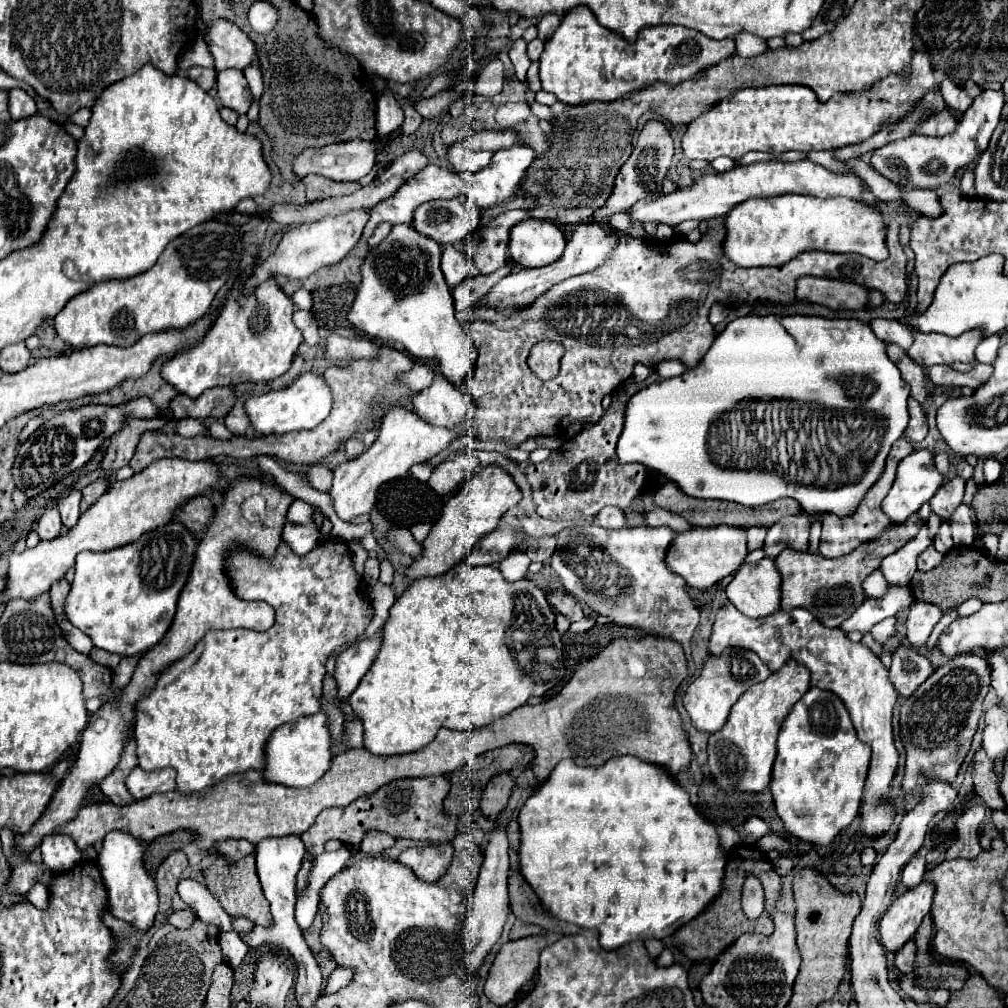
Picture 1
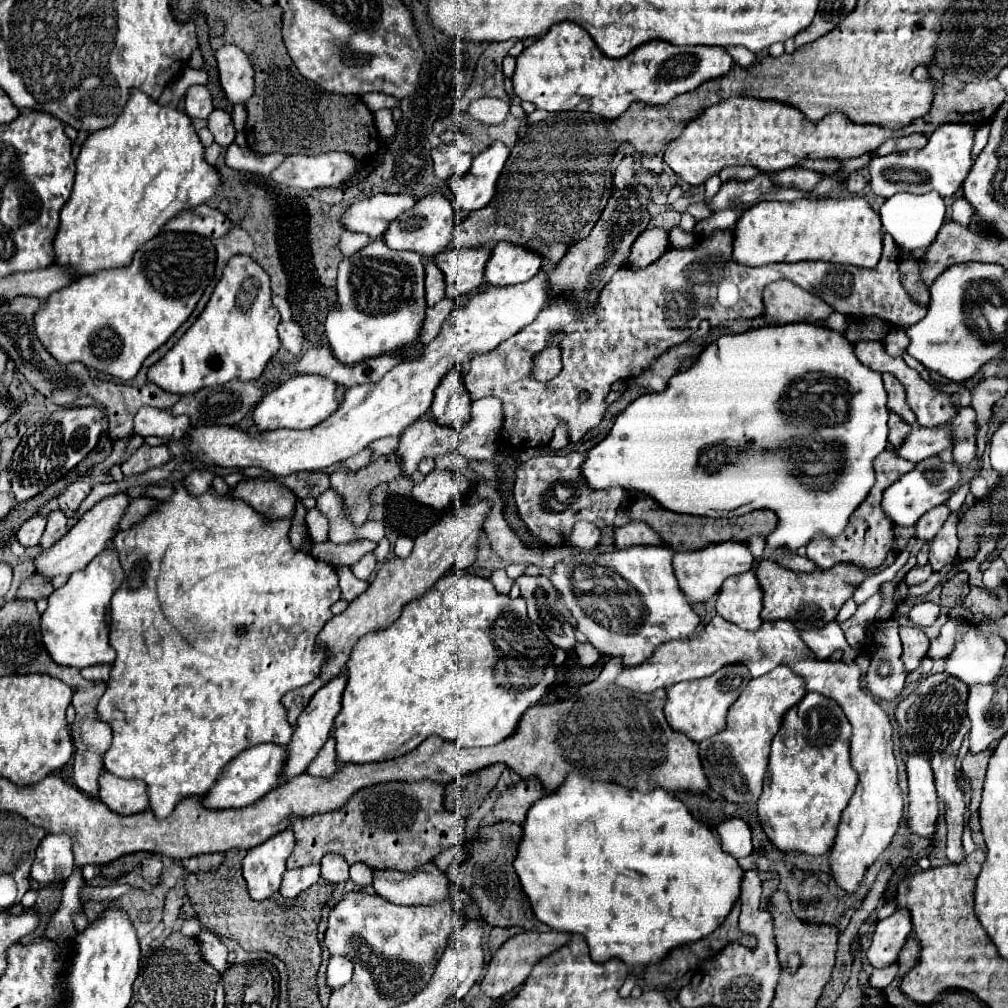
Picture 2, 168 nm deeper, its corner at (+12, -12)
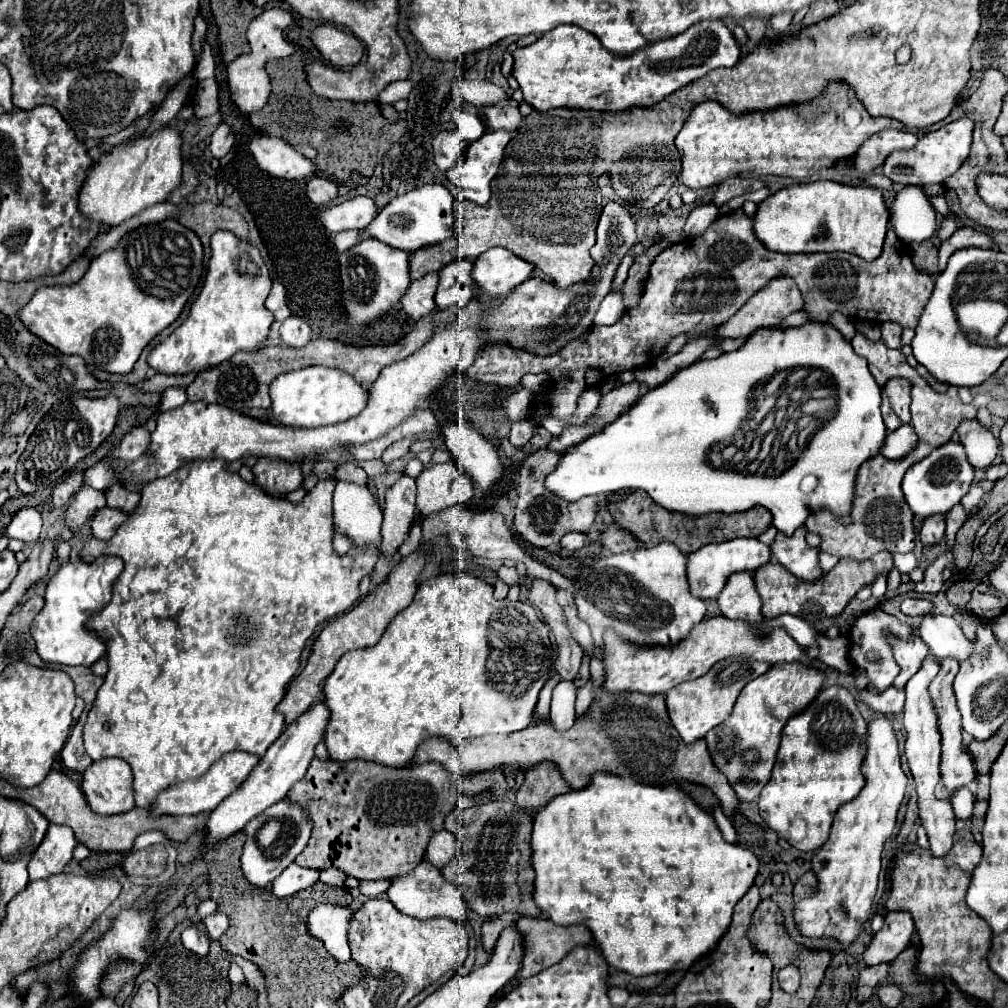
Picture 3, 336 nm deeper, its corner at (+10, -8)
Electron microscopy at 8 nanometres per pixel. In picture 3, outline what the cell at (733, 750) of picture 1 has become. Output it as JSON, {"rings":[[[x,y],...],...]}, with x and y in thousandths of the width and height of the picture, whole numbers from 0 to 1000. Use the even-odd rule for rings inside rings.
{"rings":[[[790,656],[770,658],[762,668],[750,672],[750,676],[744,676],[734,686],[726,709],[700,729],[708,759],[720,769],[734,795],[748,795],[754,789],[756,781],[764,773],[774,739],[774,727],[780,715],[798,705],[810,693],[815,678],[817,668],[810,662],[802,662]]]}

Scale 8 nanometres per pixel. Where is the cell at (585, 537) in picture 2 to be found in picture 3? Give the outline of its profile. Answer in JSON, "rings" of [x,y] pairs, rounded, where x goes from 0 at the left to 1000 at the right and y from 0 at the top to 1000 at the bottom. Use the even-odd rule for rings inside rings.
{"rings":[[[562,529],[562,533],[556,537],[556,543],[563,545],[563,547],[571,547],[583,539],[585,539],[585,533],[579,529]]]}

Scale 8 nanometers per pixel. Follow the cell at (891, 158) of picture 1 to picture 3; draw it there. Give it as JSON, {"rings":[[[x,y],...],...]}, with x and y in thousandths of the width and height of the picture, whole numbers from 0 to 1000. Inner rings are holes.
{"rings":[[[954,116],[950,120],[944,120],[933,126],[931,130],[919,132],[915,138],[911,138],[907,148],[885,150],[875,166],[877,174],[883,176],[887,182],[905,182],[905,184],[929,182],[933,184],[938,176],[948,172],[950,166],[958,160],[962,152],[962,142],[964,142],[964,130],[966,130],[966,118]]]}

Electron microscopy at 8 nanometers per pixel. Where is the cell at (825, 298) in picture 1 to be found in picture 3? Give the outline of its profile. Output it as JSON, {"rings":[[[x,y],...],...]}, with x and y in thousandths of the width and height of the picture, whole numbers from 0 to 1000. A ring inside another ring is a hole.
{"rings":[[[770,275],[756,289],[752,289],[730,313],[726,313],[722,318],[718,318],[710,326],[708,334],[710,336],[730,336],[730,334],[740,334],[756,324],[770,324],[778,314],[782,314],[788,309],[794,309],[796,303],[798,303],[796,291],[790,287],[790,281],[784,275]]]}

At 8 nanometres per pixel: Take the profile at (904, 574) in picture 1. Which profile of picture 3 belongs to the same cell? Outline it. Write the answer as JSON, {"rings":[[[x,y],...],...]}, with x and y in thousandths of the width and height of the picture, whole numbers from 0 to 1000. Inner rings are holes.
{"rings":[[[815,630],[810,634],[810,640],[812,640],[812,652],[810,654],[813,654],[813,658],[829,664],[831,668],[845,670],[845,660],[839,656],[839,646],[841,646],[839,632],[821,634]]]}

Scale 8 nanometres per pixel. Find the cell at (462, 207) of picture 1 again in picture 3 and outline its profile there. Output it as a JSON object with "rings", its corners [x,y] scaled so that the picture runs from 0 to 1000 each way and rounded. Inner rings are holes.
{"rings":[[[421,184],[417,188],[405,189],[385,203],[377,207],[371,219],[361,227],[369,237],[375,237],[391,247],[399,247],[403,251],[411,251],[423,243],[437,241],[448,235],[450,227],[450,209],[448,209],[448,193],[438,184]]]}

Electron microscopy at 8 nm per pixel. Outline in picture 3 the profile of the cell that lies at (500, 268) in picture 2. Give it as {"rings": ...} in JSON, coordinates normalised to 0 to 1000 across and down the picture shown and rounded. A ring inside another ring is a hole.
{"rings":[[[488,245],[472,255],[468,263],[468,277],[482,295],[502,295],[510,285],[528,273],[528,263],[512,255],[500,245]]]}

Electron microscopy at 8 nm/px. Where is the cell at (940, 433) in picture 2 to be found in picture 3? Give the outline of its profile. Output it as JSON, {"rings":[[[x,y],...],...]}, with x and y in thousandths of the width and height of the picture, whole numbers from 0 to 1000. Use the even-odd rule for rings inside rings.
{"rings":[[[893,422],[889,428],[879,432],[879,438],[873,443],[873,451],[879,455],[893,455],[909,443],[909,428],[903,422]]]}

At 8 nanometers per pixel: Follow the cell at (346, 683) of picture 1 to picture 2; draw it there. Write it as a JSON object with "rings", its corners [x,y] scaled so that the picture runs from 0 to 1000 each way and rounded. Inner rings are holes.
{"rings":[[[343,668],[327,674],[327,678],[317,682],[312,688],[312,691],[308,693],[306,701],[300,705],[300,711],[296,713],[296,719],[292,721],[292,731],[290,731],[288,739],[286,739],[286,743],[288,743],[288,759],[284,759],[284,775],[294,771],[296,767],[302,767],[306,757],[313,751],[317,741],[327,731],[327,725],[331,721],[331,713],[333,713],[333,709],[337,707],[337,701],[339,701],[339,688],[341,688],[341,684],[343,684]]]}

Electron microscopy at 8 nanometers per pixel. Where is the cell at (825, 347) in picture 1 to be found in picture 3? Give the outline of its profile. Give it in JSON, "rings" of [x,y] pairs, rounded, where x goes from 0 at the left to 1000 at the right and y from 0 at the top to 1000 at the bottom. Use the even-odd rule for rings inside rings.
{"rings":[[[802,318],[802,320],[798,320],[796,324],[784,324],[784,326],[752,326],[752,328],[748,328],[748,330],[744,332],[744,336],[742,336],[732,348],[728,348],[728,350],[718,350],[718,352],[714,352],[712,356],[694,356],[694,358],[690,358],[690,360],[687,360],[687,362],[675,366],[675,368],[673,368],[669,374],[665,374],[661,380],[657,380],[657,382],[645,386],[641,392],[637,392],[637,394],[633,396],[631,404],[625,404],[623,410],[617,410],[617,412],[615,412],[609,420],[605,420],[597,430],[587,432],[587,434],[583,434],[583,436],[571,439],[567,445],[563,445],[562,451],[556,453],[552,465],[542,473],[540,483],[542,483],[546,489],[550,489],[552,493],[560,495],[560,497],[573,497],[573,495],[577,495],[577,493],[581,493],[581,491],[607,489],[607,487],[615,487],[615,485],[627,485],[627,487],[639,485],[639,487],[649,495],[649,499],[653,499],[655,503],[659,503],[659,505],[663,505],[663,507],[681,509],[681,511],[730,509],[730,507],[742,507],[742,505],[746,505],[746,503],[750,503],[750,501],[756,501],[756,503],[760,503],[760,505],[766,509],[766,519],[768,519],[768,523],[770,523],[772,527],[784,531],[784,529],[788,529],[794,521],[798,521],[798,517],[802,515],[802,511],[808,509],[808,507],[825,505],[825,509],[831,509],[831,513],[841,511],[843,501],[845,501],[845,489],[847,489],[847,479],[849,479],[849,467],[851,467],[851,463],[853,463],[859,455],[863,455],[865,451],[871,451],[871,447],[873,447],[873,443],[875,443],[875,438],[877,438],[877,434],[879,434],[879,422],[877,422],[875,410],[873,410],[873,390],[875,390],[875,388],[873,388],[869,376],[865,374],[859,356],[853,354],[853,352],[849,352],[849,348],[845,346],[845,342],[835,334],[835,330],[833,330],[829,324],[825,324],[825,322],[821,322],[821,320],[808,320],[808,318]],[[774,366],[794,366],[794,370],[796,370],[796,372],[792,374],[792,378],[788,376],[788,382],[782,382],[782,386],[780,386],[780,388],[782,388],[782,402],[776,404],[776,406],[780,406],[780,408],[776,408],[776,414],[774,414],[774,396],[770,394],[770,392],[774,392],[774,390],[762,388],[762,382],[760,382],[760,380],[754,382],[754,378],[762,378],[762,374],[766,374],[766,370],[774,370]],[[746,382],[752,382],[748,390],[746,390]],[[762,390],[768,392],[768,400],[766,400],[764,408],[762,408],[758,414],[752,414],[750,408],[752,408],[752,400],[756,400],[754,396],[760,396],[760,394],[766,396],[766,392],[762,392]],[[742,394],[746,394],[746,396],[744,396],[744,406],[748,406],[748,412],[746,412],[744,416],[742,416],[742,408],[744,408],[744,406],[742,406]],[[786,394],[792,394],[792,396],[788,398]],[[716,408],[718,408],[718,410],[716,410]],[[740,416],[742,416],[742,418],[740,418]],[[738,422],[740,422],[740,424],[738,424]],[[736,424],[738,424],[738,434],[730,434],[730,430],[734,430]],[[728,436],[730,436],[728,443],[732,445],[730,449],[734,449],[734,445],[736,445],[736,449],[748,449],[748,445],[750,445],[750,449],[756,447],[754,455],[748,453],[748,455],[744,457],[742,465],[736,465],[736,461],[734,461],[734,465],[732,465],[732,459],[730,459],[728,463],[722,463],[722,465],[720,465],[720,457],[716,459],[716,455],[714,455],[714,459],[710,459],[710,455],[708,455],[708,453],[714,451],[716,439],[724,439],[724,441],[726,441]],[[738,445],[740,445],[740,447],[738,447]],[[746,463],[752,463],[752,465],[746,465]],[[802,471],[808,471],[808,473],[812,475],[812,479],[810,479],[810,485],[808,485],[808,487],[798,489],[794,481],[796,481],[796,475],[802,473]]]}

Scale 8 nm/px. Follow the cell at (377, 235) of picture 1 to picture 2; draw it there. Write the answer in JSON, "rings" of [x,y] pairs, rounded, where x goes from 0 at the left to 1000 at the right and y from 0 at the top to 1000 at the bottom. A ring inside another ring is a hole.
{"rings":[[[341,229],[337,235],[337,249],[341,251],[341,255],[347,255],[347,253],[355,251],[359,245],[363,245],[365,241],[367,241],[367,235],[363,235],[361,231]]]}

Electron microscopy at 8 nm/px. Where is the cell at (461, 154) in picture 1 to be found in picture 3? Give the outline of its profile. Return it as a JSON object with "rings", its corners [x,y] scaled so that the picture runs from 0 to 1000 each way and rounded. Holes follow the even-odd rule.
{"rings":[[[437,130],[429,138],[429,146],[431,146],[431,162],[438,170],[444,170],[462,152],[462,140],[452,136],[448,130]]]}

